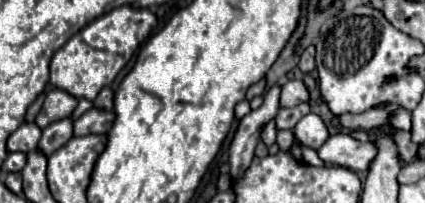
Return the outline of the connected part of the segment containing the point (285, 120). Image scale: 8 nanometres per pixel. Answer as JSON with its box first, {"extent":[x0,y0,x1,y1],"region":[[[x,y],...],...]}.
{"extent":[275,103,309,129],"region":[[[299,103],[299,105],[291,107],[291,109],[281,107],[279,113],[277,113],[277,117],[275,117],[277,129],[293,129],[295,123],[297,123],[303,115],[307,115],[307,113],[309,113],[309,103]]]}

